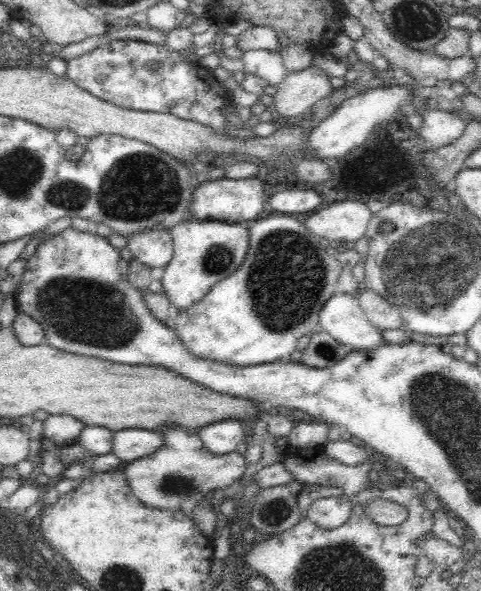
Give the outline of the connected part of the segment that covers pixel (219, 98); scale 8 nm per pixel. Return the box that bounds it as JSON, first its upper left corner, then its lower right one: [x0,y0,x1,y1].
[63,39,230,136]

